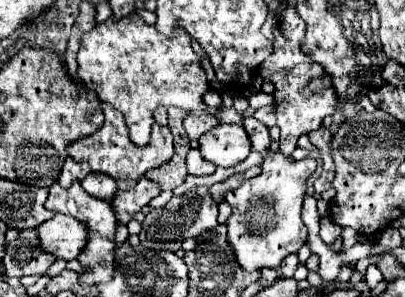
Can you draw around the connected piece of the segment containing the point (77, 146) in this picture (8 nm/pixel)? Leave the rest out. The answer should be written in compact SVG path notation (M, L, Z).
M102 103L102 113L104 115L104 124L96 133L90 137L82 137L68 145L68 155L74 157L76 161L88 161L92 171L96 173L106 173L116 179L118 189L126 191L136 185L140 177L132 177L132 173L140 175L146 173L148 169L154 169L162 163L166 163L174 154L173 135L167 126L162 126L157 122L152 125L152 143L138 147L130 141L127 125L122 114L108 103Z

